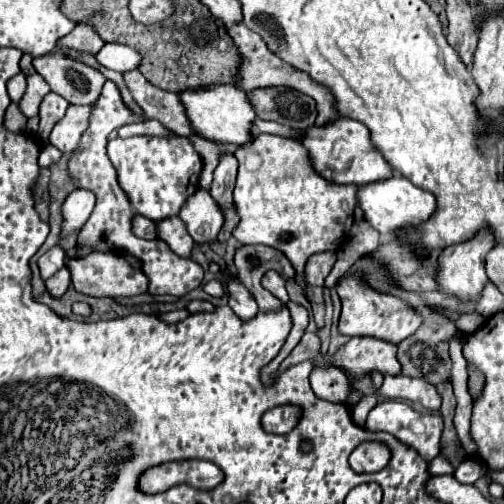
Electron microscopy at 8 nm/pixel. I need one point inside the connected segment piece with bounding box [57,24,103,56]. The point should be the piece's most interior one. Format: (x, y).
(84, 40)

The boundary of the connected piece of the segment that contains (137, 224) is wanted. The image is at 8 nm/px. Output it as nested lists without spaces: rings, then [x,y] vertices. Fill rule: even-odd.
[[[135,214],[133,220],[131,220],[131,224],[133,224],[133,234],[135,234],[137,238],[149,238],[149,240],[151,240],[151,238],[157,238],[155,224],[153,224],[151,220]]]

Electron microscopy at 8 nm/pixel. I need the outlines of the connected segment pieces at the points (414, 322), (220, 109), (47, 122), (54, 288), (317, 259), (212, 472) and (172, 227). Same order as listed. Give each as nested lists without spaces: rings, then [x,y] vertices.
[[[357,276],[343,278],[337,284],[337,294],[341,298],[341,318],[339,318],[339,334],[343,336],[371,336],[371,338],[383,338],[383,342],[401,342],[403,338],[411,336],[419,324],[421,318],[399,298],[385,296],[367,284],[363,284]]]
[[[231,84],[199,86],[195,90],[179,92],[179,100],[181,100],[187,120],[197,136],[211,140],[211,142],[233,142],[233,144],[249,142],[251,122],[257,116],[253,112],[253,106],[247,100],[247,92],[243,92]]]
[[[49,92],[43,98],[43,102],[39,106],[41,122],[39,122],[39,130],[35,132],[35,138],[39,140],[41,146],[49,144],[49,134],[51,134],[53,126],[65,116],[67,106],[69,106],[69,102],[65,98],[61,98],[61,96],[53,94],[53,92]]]
[[[66,267],[57,271],[52,277],[45,281],[47,292],[54,298],[61,298],[71,284],[70,272]]]
[[[319,252],[313,254],[305,264],[305,284],[307,286],[323,286],[327,274],[335,264],[335,252]]]
[[[185,460],[185,462],[167,462],[161,466],[149,468],[139,482],[143,492],[163,492],[179,482],[195,486],[197,490],[213,490],[219,480],[223,480],[223,470],[211,462],[203,460]]]
[[[177,216],[165,218],[163,222],[157,222],[157,232],[159,232],[159,238],[163,238],[175,254],[179,254],[183,258],[191,258],[193,240],[189,238],[183,222]]]

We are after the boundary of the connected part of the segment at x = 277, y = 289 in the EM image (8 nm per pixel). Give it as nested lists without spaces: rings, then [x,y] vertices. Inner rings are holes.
[[[273,270],[267,272],[262,278],[261,285],[282,302],[287,303],[290,300],[286,290],[286,281],[277,272],[273,272]]]

